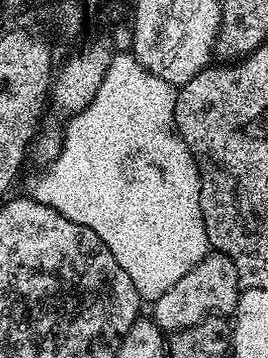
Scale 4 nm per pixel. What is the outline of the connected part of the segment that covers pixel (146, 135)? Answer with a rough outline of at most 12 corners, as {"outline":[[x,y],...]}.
{"outline":[[113,52],[30,189],[138,295],[210,252],[177,86]]}

